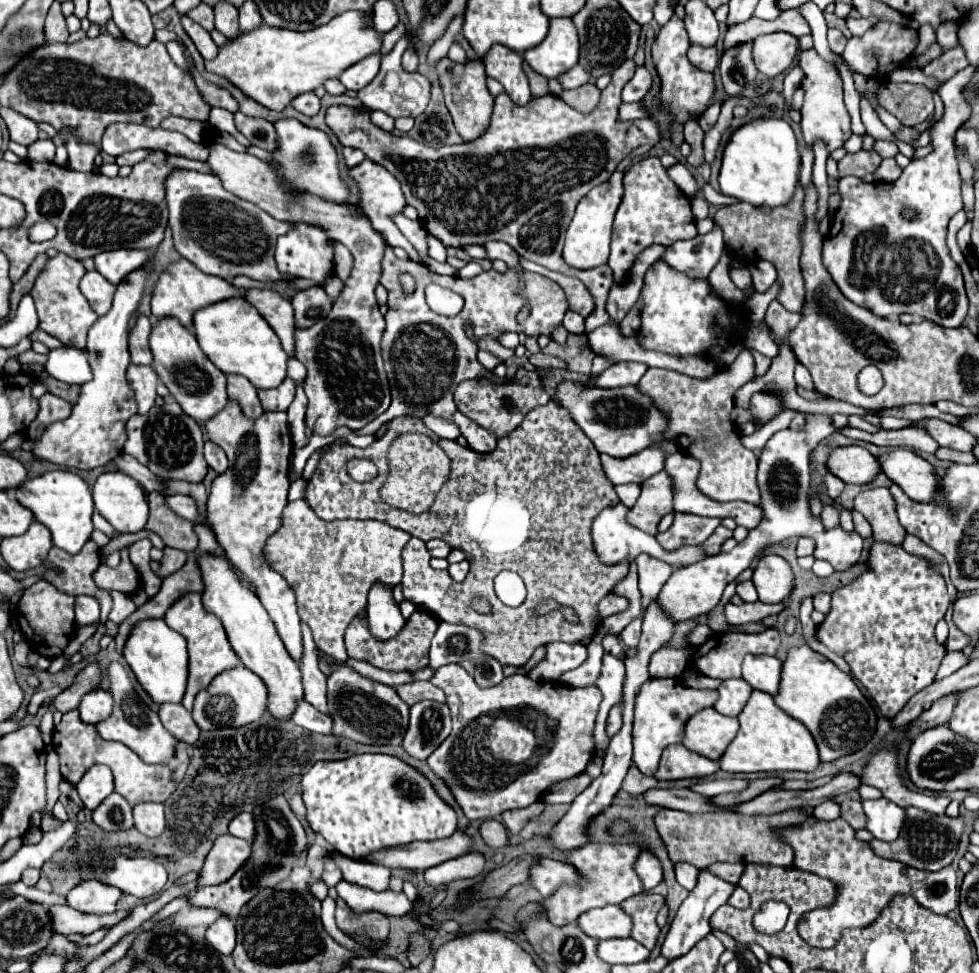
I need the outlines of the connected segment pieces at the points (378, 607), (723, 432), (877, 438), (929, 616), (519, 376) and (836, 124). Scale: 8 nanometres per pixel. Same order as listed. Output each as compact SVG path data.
M383 582L373 584L373 588L369 590L367 614L369 628L379 640L395 636L395 632L399 632L399 628L405 624L399 604L393 598L393 588L389 588Z
M743 348L735 362L715 376L699 380L689 378L679 372L649 368L639 380L637 388L641 394L649 396L653 406L665 414L667 428L663 432L663 440L673 442L679 450L691 454L701 462L701 472L697 486L703 488L707 496L713 500L729 502L743 500L751 504L759 504L759 488L757 488L757 456L741 444L741 434L737 426L731 422L731 410L735 408L733 394L745 382L755 376L755 360L749 348Z
M907 426L903 430L891 430L891 432L879 430L875 434L865 432L865 430L855 430L855 428L845 428L841 432L853 440L871 442L877 446L893 446L893 448L909 446L913 450L923 450L927 454L933 454L939 448L939 444L923 428L917 428L917 426Z
M873 542L865 564L867 568L861 576L831 594L831 610L825 614L825 620L817 624L813 640L825 644L829 650L845 658L853 670L853 676L869 690L883 716L895 718L909 698L929 686L937 676L945 656L945 646L935 638L935 624L945 616L951 600L939 566L923 556L905 552L897 544Z
M519 368L515 378L505 378L503 382L489 380L487 376L475 378L475 380L463 380L455 390L455 404L461 414L465 414L469 420L477 422L479 426L493 432L497 438L509 436L523 420L525 416L551 400L551 396L543 390L541 378L537 372Z
M803 50L799 56L799 66L805 72L805 78L801 82L801 86L805 88L805 102L801 108L803 138L809 146L813 146L813 142L817 138L823 138L827 142L829 152L833 152L833 150L841 148L845 144L845 140L851 136L851 118L843 104L841 78L831 68L831 64L827 64L821 56L817 56L815 50Z

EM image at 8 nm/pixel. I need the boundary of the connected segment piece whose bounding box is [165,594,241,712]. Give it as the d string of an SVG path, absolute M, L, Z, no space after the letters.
M187 594L183 598L179 598L169 612L165 614L165 622L179 634L185 636L187 640L187 648L189 648L189 684L187 684L187 692L183 698L183 706L191 712L193 710L193 700L197 696L199 690L207 688L211 684L211 680L225 670L231 670L235 666L241 664L239 656L235 654L235 650L231 648L225 628L221 624L221 620L215 614L209 614L203 604L201 604L201 594Z

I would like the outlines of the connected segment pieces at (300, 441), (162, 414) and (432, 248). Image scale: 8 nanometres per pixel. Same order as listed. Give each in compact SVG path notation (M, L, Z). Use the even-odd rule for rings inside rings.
M297 384L295 400L291 402L291 406L287 410L287 422L289 422L289 430L291 430L291 438L293 438L295 448L301 448L307 444L307 438L305 438L305 406L307 406L307 396L305 396L301 384Z
M165 402L163 406L153 406L145 416L135 414L127 420L127 442L123 452L137 458L159 478L175 478L187 482L203 482L207 474L207 462L203 458L205 436L201 426L187 416L177 402Z
M429 236L429 256L437 262L445 262L445 258L447 258L445 246L437 238L431 238L431 236Z

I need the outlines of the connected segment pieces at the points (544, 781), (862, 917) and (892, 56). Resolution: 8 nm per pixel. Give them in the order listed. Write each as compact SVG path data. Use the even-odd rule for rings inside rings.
M447 664L435 670L429 680L447 692L447 706L453 716L453 732L427 758L429 766L449 784L457 804L469 820L483 820L499 816L505 810L531 806L541 798L545 788L553 782L581 774L593 758L595 718L603 694L599 688L573 688L561 682L533 682L523 674L505 676L495 688L477 688L475 680L459 664Z
M809 816L801 824L777 828L777 836L793 848L795 868L813 872L821 878L829 878L835 884L835 902L831 906L805 912L797 926L801 938L815 948L833 948L845 930L873 924L879 918L881 910L887 908L897 894L913 896L921 906L937 914L947 914L959 904L959 884L953 866L945 866L937 872L927 872L911 868L897 860L881 858L865 840L859 840L855 836L855 830L843 818L825 822Z
M879 22L871 30L867 30L863 36L859 36L859 38L853 36L847 42L843 58L847 60L847 64L853 70L883 80L893 68L897 68L901 64L903 58L911 56L915 46L917 46L917 34L909 26L901 26L901 24L893 24L893 22Z

